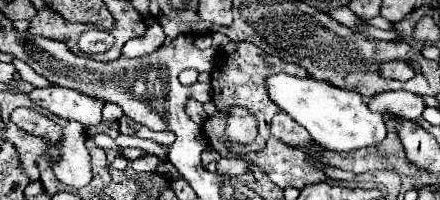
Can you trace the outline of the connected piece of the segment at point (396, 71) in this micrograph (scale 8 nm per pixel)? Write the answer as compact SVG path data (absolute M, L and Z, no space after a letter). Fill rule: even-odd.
M403 60L381 62L381 64L379 64L379 72L381 72L381 76L401 81L407 81L415 75L413 68L411 68L409 64L405 64Z

